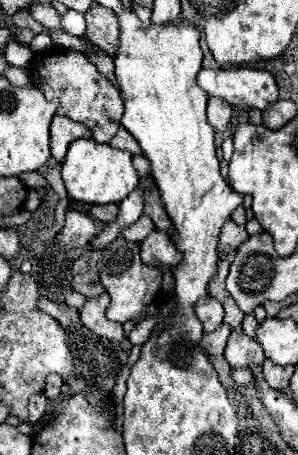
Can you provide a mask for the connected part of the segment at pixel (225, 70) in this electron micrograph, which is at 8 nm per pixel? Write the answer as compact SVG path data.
M222 67L222 69L200 69L198 77L196 77L198 85L210 95L210 97L218 97L224 99L226 103L230 103L232 107L256 107L260 111L264 111L268 105L278 101L278 87L274 77L268 71L260 71L260 69L250 69L250 67Z

